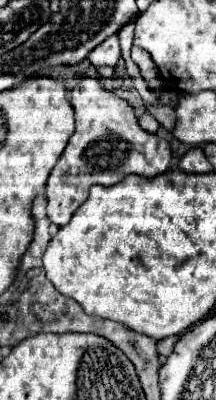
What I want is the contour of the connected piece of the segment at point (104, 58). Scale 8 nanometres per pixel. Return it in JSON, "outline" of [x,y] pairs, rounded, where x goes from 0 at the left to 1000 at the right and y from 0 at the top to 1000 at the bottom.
{"outline":[[[519,85],[519,95],[491,95],[481,110],[444,115],[444,125],[426,125],[407,135],[407,150],[435,165],[537,165],[537,155],[556,150],[556,95],[546,85]]]}

